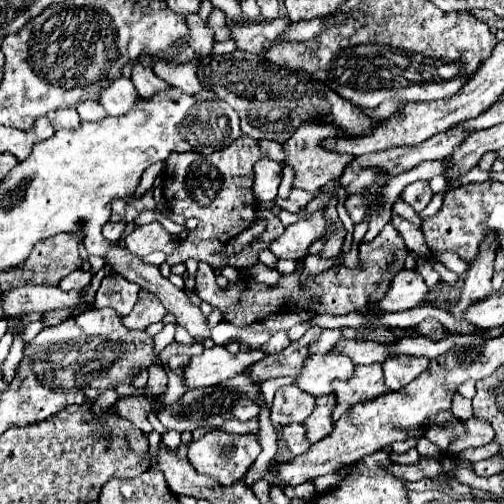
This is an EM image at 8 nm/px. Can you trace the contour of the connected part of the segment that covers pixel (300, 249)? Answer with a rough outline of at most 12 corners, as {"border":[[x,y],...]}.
{"border":[[323,213],[285,227],[269,249],[299,261],[309,245],[325,239],[331,223]]}

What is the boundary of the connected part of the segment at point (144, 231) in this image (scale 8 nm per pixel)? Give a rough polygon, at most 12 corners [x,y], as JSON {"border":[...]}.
{"border":[[161,223],[137,227],[125,245],[139,257],[153,251],[171,255],[181,239]]}

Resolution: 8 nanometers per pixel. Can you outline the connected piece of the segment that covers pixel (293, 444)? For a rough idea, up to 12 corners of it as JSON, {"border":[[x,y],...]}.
{"border":[[299,423],[281,429],[293,455],[303,455],[313,443],[307,441]]}

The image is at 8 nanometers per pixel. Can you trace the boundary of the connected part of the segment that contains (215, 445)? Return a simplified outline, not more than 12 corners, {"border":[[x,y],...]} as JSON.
{"border":[[211,429],[189,443],[197,473],[223,485],[243,479],[261,445],[257,435]]}

